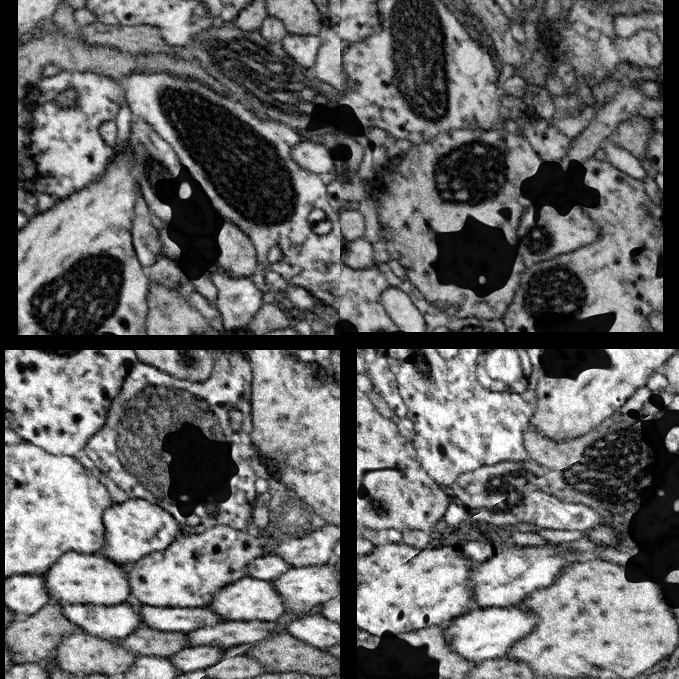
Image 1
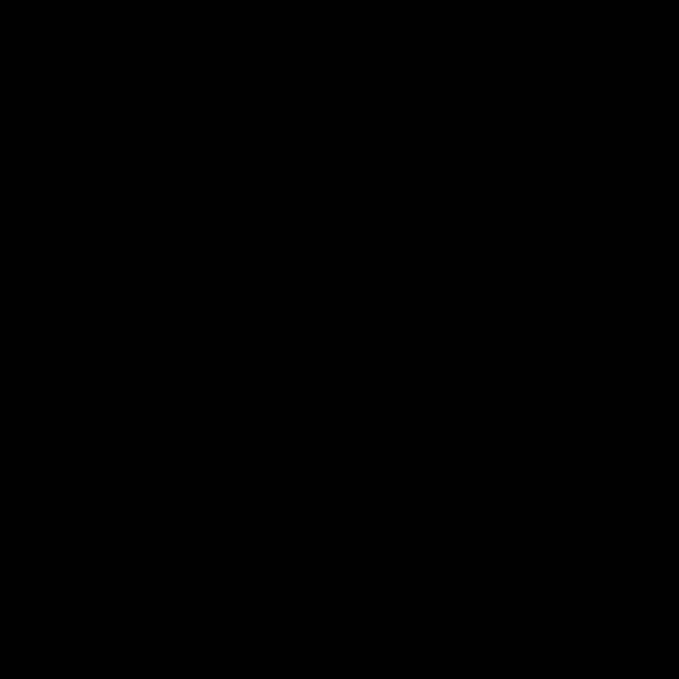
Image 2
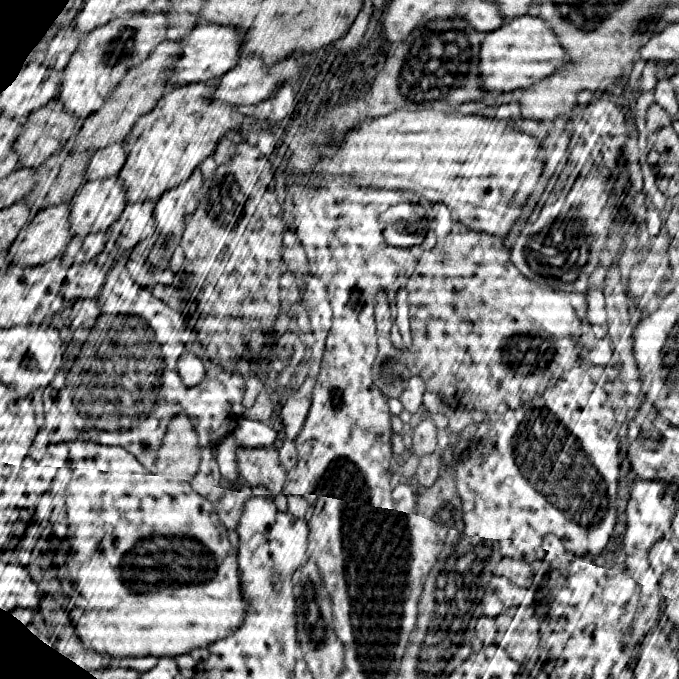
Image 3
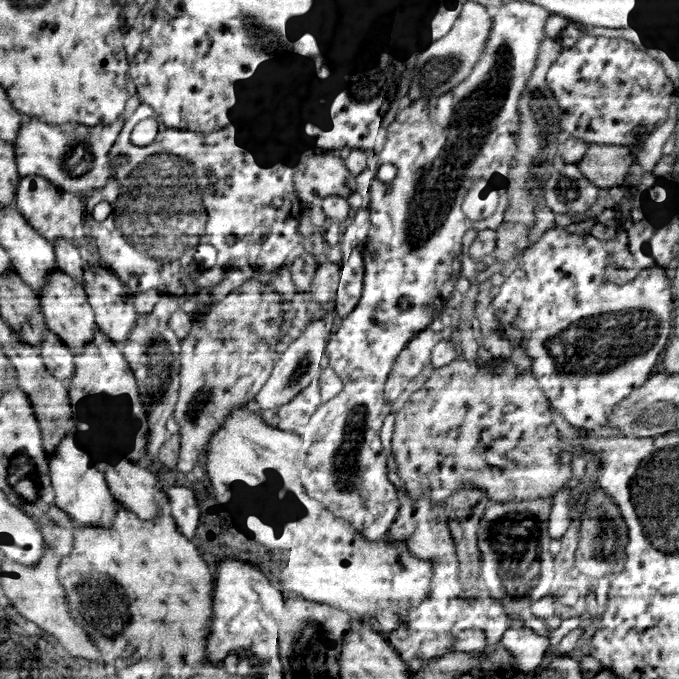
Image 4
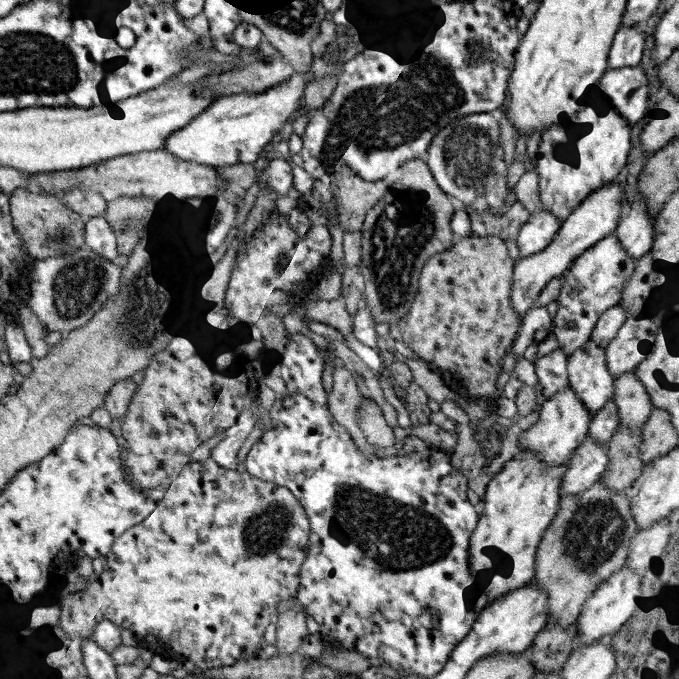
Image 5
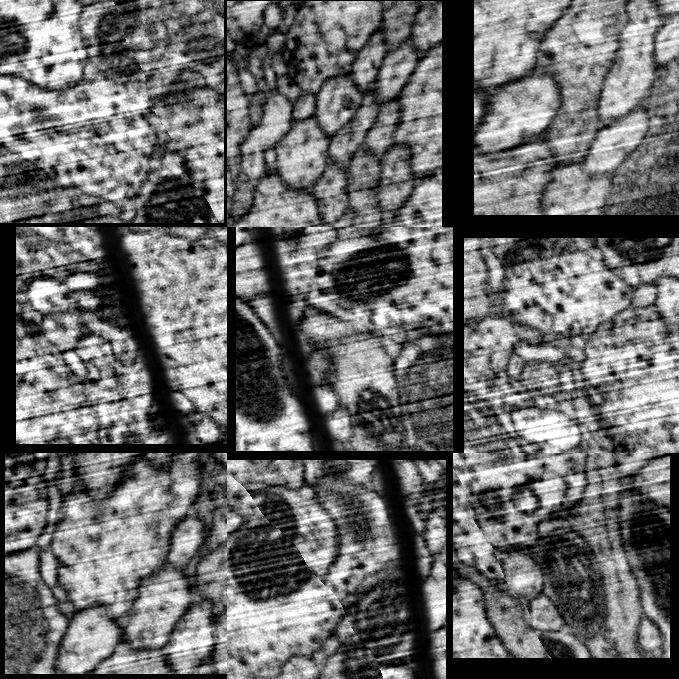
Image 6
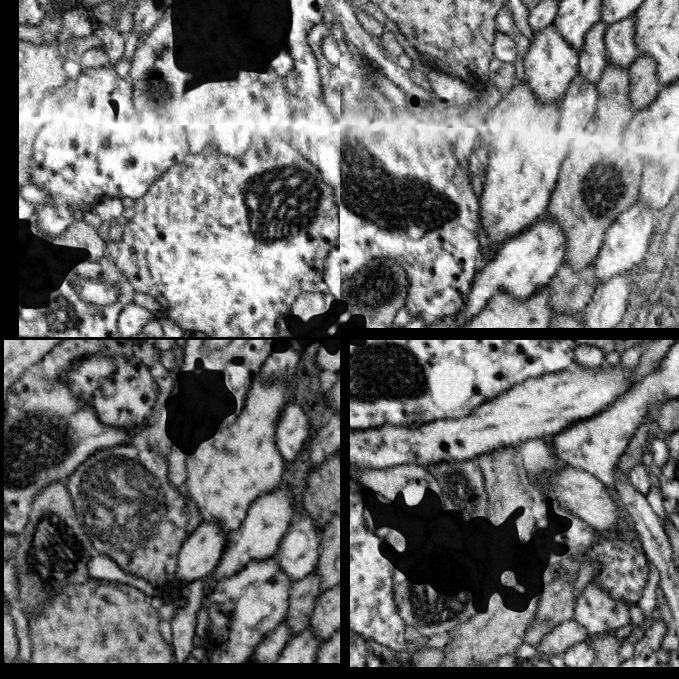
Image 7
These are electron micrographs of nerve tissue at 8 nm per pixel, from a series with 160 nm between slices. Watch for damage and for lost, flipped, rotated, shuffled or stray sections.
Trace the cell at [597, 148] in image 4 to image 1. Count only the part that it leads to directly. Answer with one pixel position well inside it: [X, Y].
[289, 0]

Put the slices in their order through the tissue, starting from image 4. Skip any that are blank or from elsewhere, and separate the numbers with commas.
4, 3, 1, 6, 7, 5

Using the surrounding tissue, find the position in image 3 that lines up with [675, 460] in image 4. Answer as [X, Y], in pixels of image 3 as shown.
[671, 395]

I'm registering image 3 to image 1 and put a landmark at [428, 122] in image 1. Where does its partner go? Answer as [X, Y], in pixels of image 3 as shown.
[530, 418]

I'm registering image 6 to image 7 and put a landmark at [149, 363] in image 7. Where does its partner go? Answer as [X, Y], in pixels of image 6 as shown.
[19, 475]

